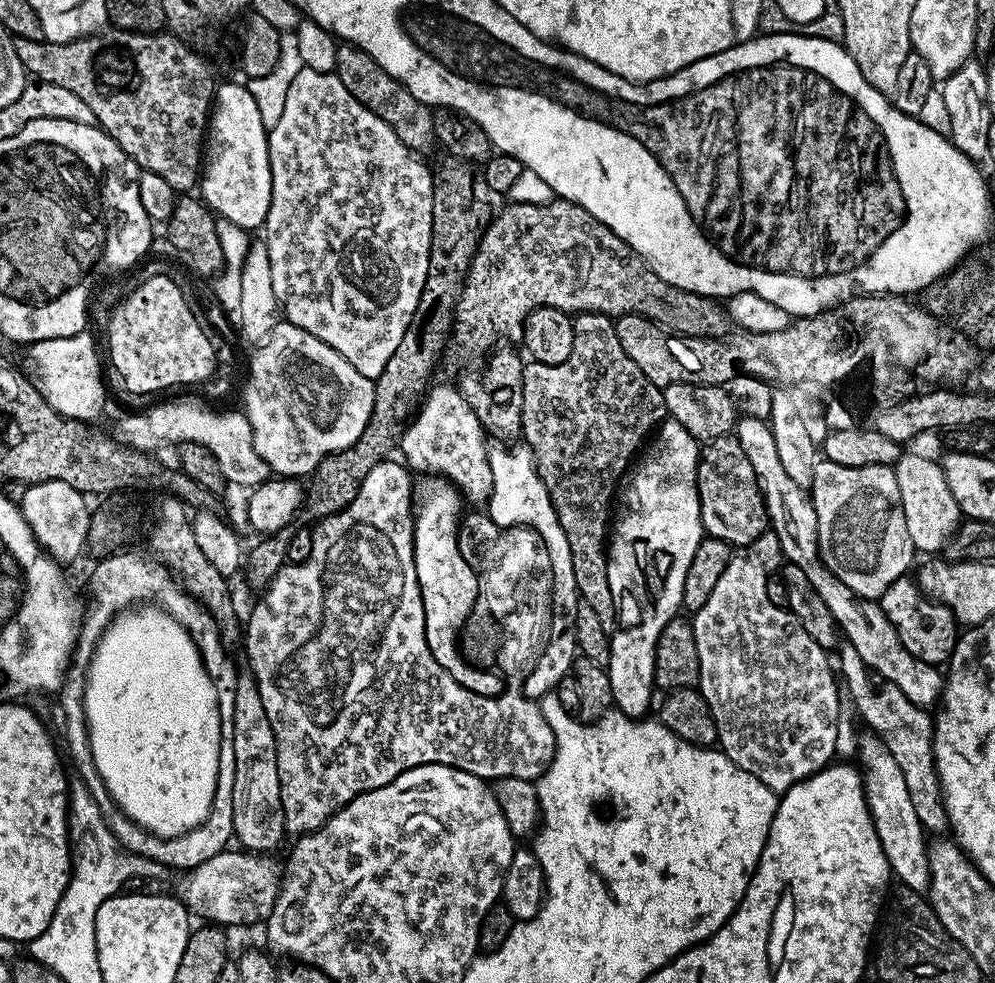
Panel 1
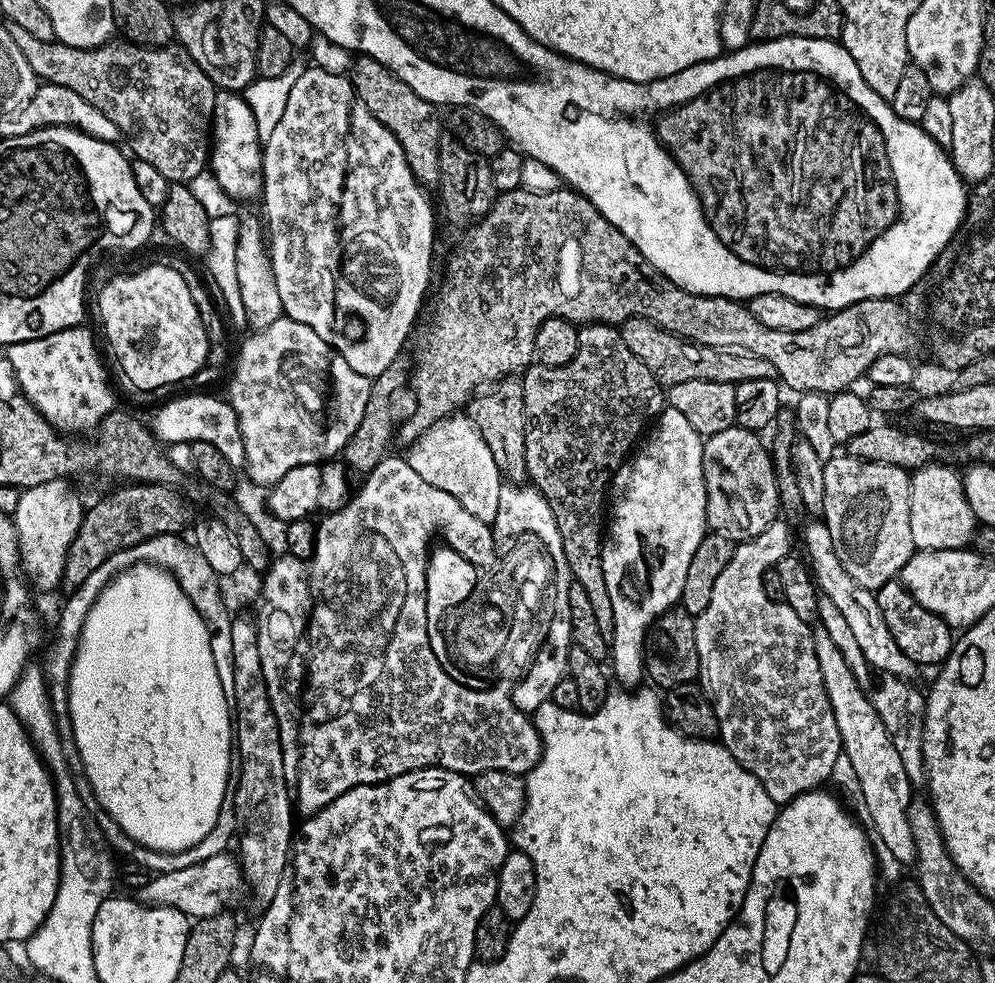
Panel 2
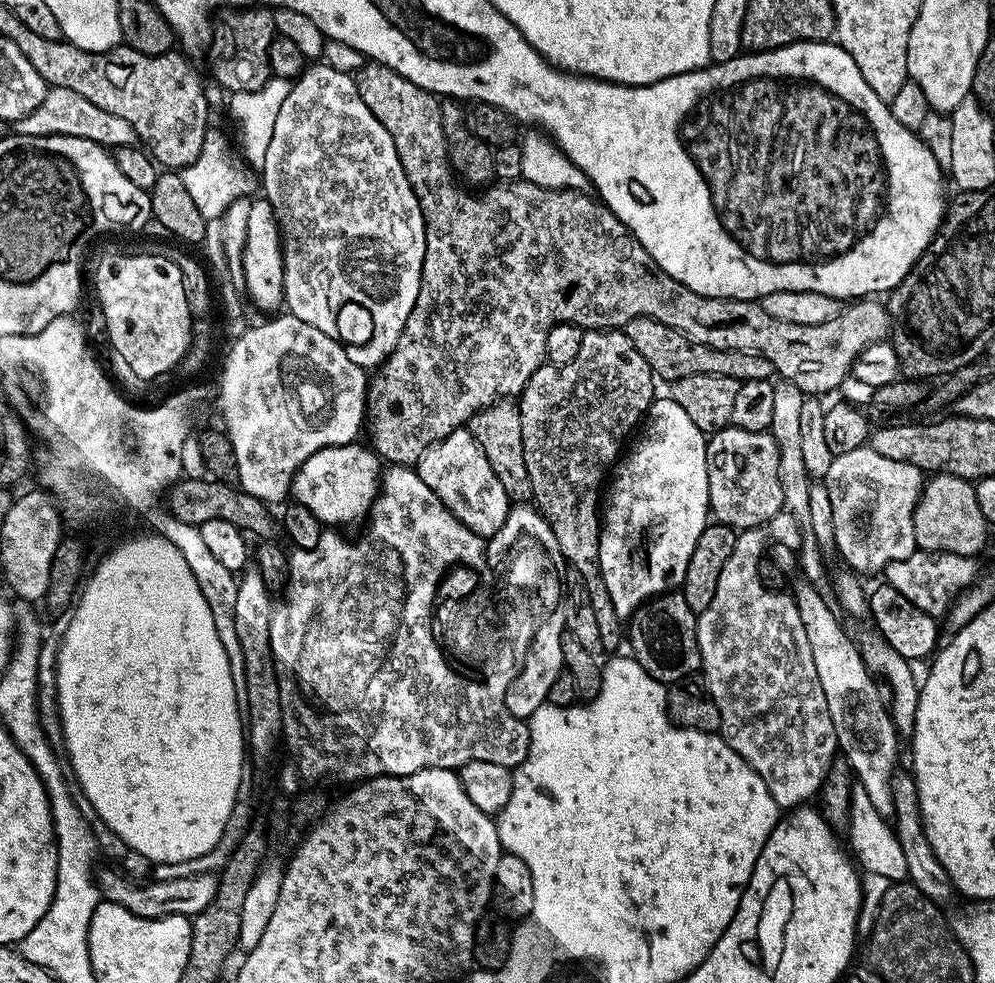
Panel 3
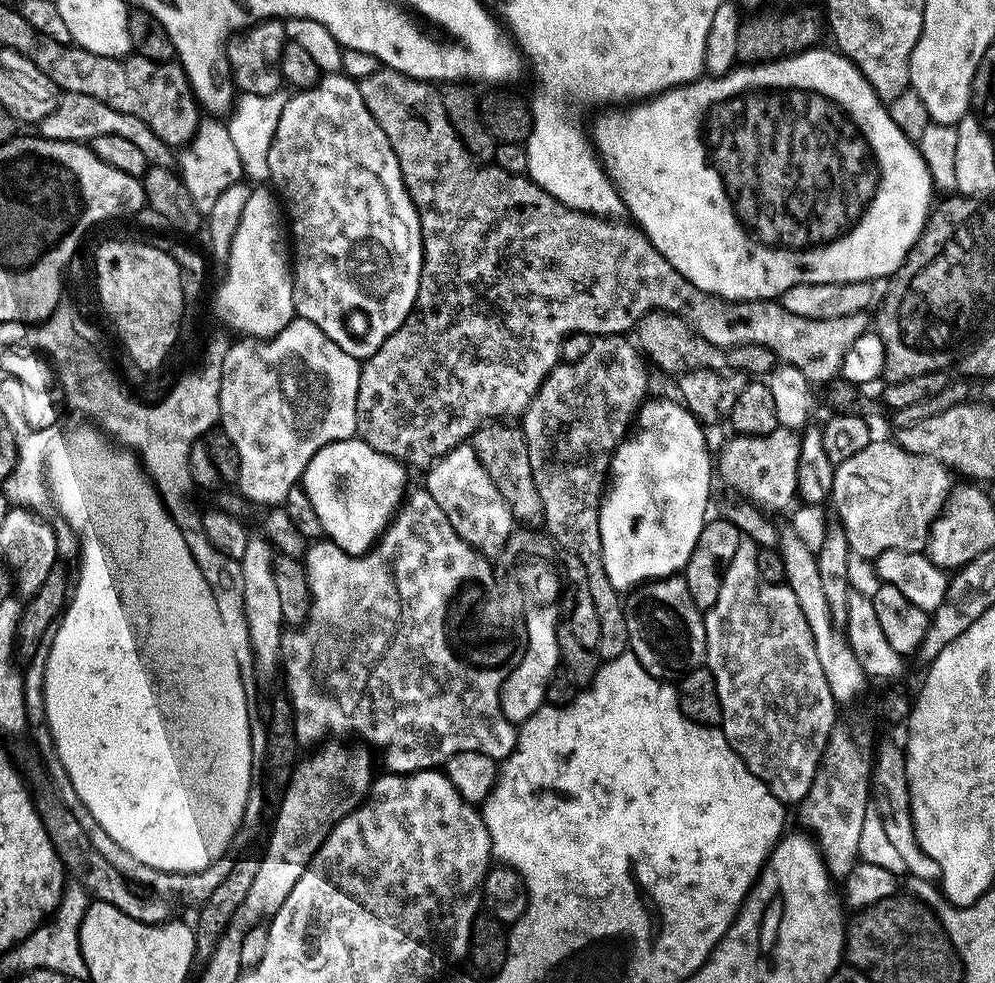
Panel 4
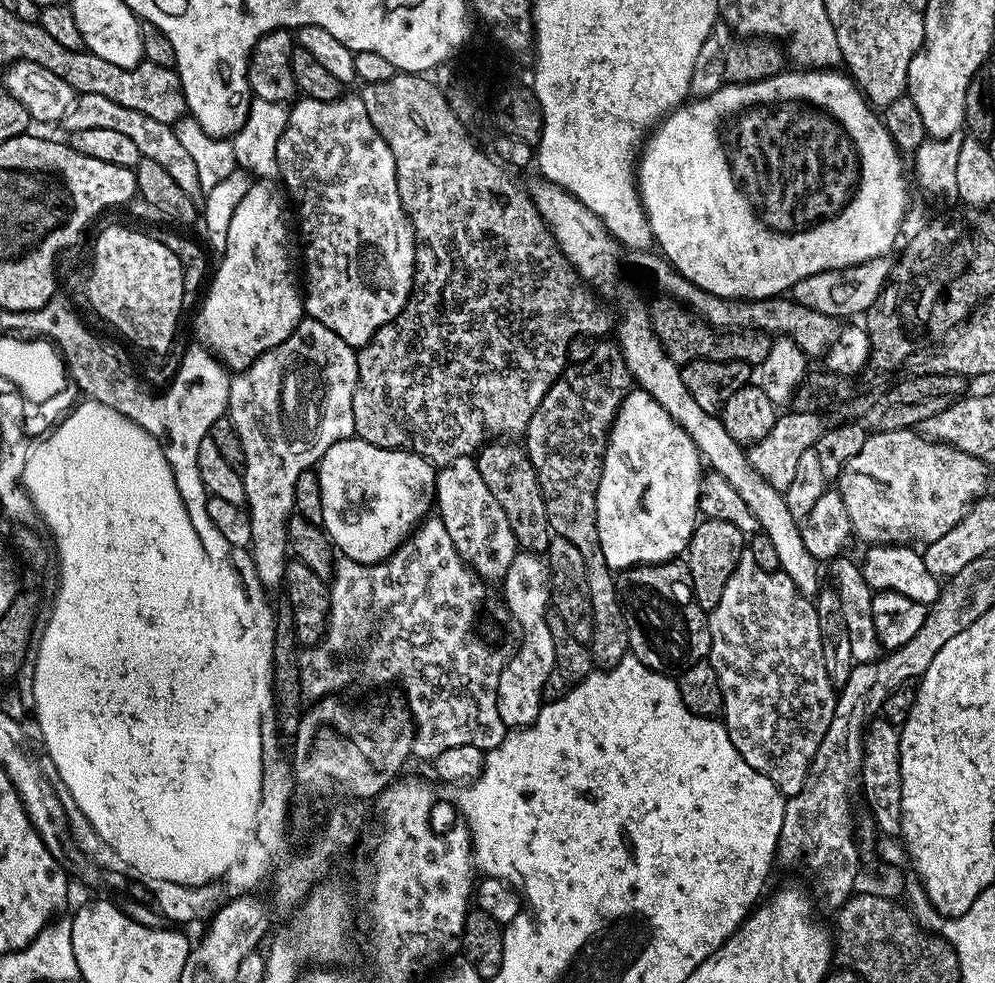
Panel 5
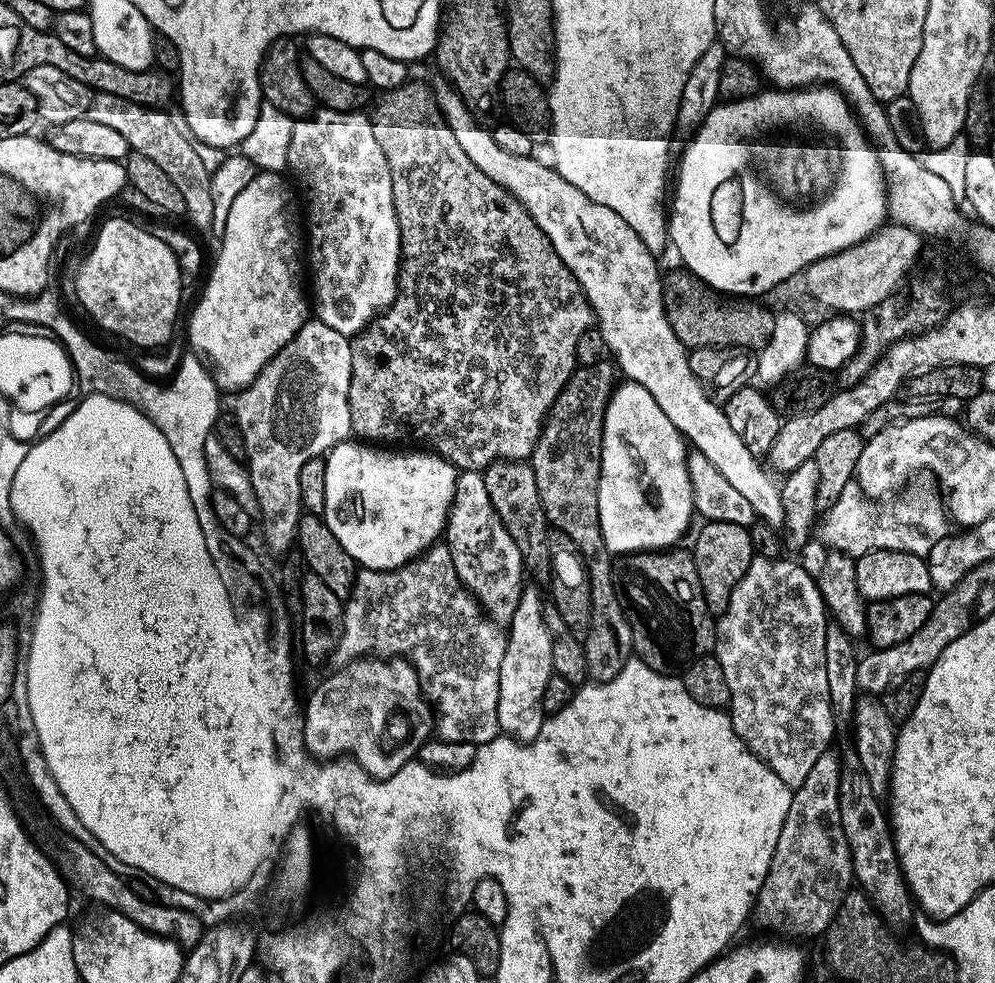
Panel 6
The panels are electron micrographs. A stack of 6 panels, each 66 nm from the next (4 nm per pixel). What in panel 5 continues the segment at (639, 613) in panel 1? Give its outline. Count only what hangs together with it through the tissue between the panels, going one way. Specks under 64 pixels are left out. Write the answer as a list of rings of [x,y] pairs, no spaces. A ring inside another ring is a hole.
[[[629,391],[608,430],[608,445],[596,491],[598,542],[602,542],[602,554],[606,554],[609,568],[627,570],[639,564],[665,564],[687,553],[692,531],[698,523],[701,477],[702,457],[690,434],[666,414],[649,392]]]

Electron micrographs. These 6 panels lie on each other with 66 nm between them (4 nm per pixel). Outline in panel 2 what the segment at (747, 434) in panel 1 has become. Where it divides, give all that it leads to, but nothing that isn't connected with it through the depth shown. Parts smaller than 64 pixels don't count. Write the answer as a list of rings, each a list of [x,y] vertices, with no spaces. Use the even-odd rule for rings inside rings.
[[[808,522],[803,525],[804,548],[810,571],[819,591],[828,595],[831,602],[838,606],[839,613],[846,618],[854,637],[865,655],[866,662],[878,673],[887,674],[889,677],[900,677],[902,680],[911,681],[912,675],[918,672],[918,666],[909,656],[902,654],[898,642],[890,634],[882,614],[878,610],[878,602],[873,589],[858,586],[850,574],[846,574],[846,566],[838,562],[838,554],[834,550],[834,542],[830,542],[830,530],[823,522]]]

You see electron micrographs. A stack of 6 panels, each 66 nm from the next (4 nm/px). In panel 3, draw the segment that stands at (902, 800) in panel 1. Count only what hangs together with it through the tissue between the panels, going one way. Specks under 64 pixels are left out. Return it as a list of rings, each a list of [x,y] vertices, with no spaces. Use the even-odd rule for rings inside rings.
[[[800,582],[794,591],[794,599],[806,626],[810,654],[814,654],[818,682],[822,682],[822,694],[826,694],[826,710],[830,710],[830,722],[834,722],[837,749],[842,753],[855,783],[864,787],[866,799],[874,802],[882,816],[890,818],[894,806],[892,777],[898,772],[896,755],[900,752],[902,740],[896,723],[892,721],[889,705],[882,702],[878,683],[864,664],[857,643],[848,637],[843,623],[822,602],[814,586]]]

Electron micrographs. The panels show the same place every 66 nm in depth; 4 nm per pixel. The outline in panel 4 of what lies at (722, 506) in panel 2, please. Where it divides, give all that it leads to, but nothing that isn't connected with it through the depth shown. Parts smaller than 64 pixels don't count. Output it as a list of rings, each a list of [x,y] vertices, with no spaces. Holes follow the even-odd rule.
[[[776,427],[765,436],[731,437],[720,448],[720,456],[715,457],[714,468],[724,479],[728,488],[737,492],[737,497],[747,498],[757,509],[793,507],[792,499],[797,499],[796,463],[800,453],[800,436],[795,431],[784,427]],[[749,496],[749,497],[748,497]],[[792,504],[792,505],[791,505]]]

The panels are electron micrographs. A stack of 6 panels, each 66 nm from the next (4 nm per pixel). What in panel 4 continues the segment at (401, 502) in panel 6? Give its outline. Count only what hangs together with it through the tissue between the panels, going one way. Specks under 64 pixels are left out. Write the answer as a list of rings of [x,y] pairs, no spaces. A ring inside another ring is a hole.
[[[335,440],[312,455],[302,486],[322,522],[324,536],[346,554],[363,556],[391,523],[409,487],[408,471],[400,461],[374,450],[364,440]]]

